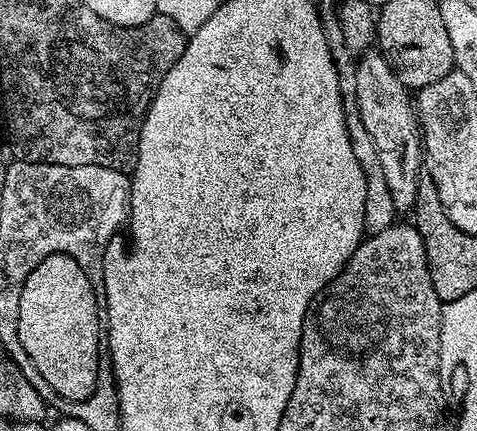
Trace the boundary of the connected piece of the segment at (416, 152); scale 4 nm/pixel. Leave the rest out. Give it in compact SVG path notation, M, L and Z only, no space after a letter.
M380 51L361 54L357 63L356 103L360 119L364 119L364 128L368 135L372 135L372 143L376 143L380 167L384 167L388 191L392 191L392 203L400 211L413 210L414 204L418 202L418 177L424 171L424 146L411 90L400 83L397 73Z

